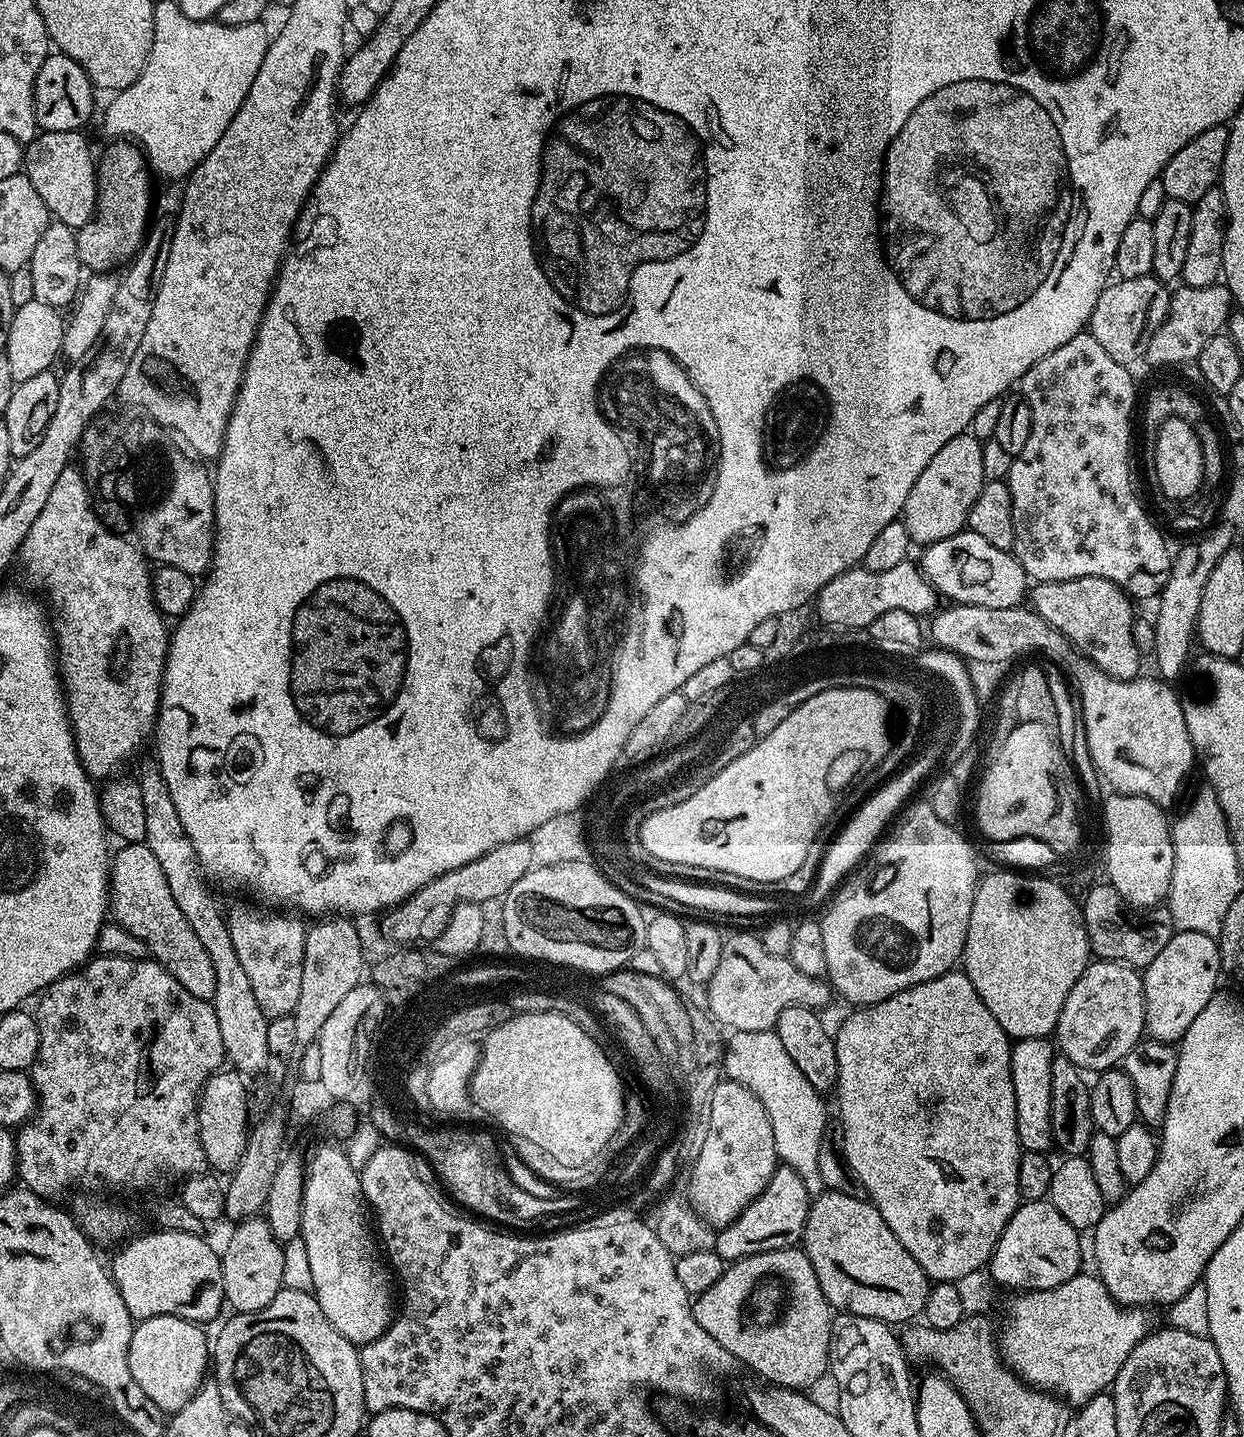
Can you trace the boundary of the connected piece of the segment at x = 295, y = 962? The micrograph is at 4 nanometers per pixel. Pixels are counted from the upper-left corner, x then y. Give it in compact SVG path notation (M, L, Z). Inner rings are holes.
M236 904L232 909L229 907L226 919L230 930L230 942L234 942L234 950L238 950L238 962L242 962L246 975L250 977L250 986L254 990L254 998L258 998L258 1006L262 1006L262 1014L269 1018L290 1016L301 993L306 924L299 920L299 915L285 914L280 910L268 911L272 912L255 912L248 904Z

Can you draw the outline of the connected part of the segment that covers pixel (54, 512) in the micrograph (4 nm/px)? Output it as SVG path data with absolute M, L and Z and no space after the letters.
M70 466L62 470L58 482L54 482L54 490L50 490L50 498L46 498L46 506L42 506L34 526L30 526L30 534L26 534L18 556L28 563L33 582L44 587L56 611L54 644L58 649L58 671L68 705L68 721L72 723L72 737L76 740L76 753L89 776L108 778L119 773L116 771L147 740L149 743L153 739L164 663L168 657L170 624L152 597L153 573L150 568L148 572L148 557L131 539L123 540L96 517L88 497L89 481L77 468Z

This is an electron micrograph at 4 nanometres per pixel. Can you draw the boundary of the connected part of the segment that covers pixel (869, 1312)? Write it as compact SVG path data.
M831 1190L821 1192L811 1201L802 1247L810 1258L810 1266L814 1266L814 1274L818 1274L818 1286L822 1286L826 1302L837 1313L849 1312L862 1318L874 1318L889 1326L907 1325L923 1313L929 1278L922 1266L914 1262L914 1254L894 1238L894 1230L886 1226L886 1218L882 1218L867 1199Z

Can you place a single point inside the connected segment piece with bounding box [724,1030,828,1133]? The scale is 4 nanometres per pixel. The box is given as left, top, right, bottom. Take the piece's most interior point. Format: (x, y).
(757, 1060)

